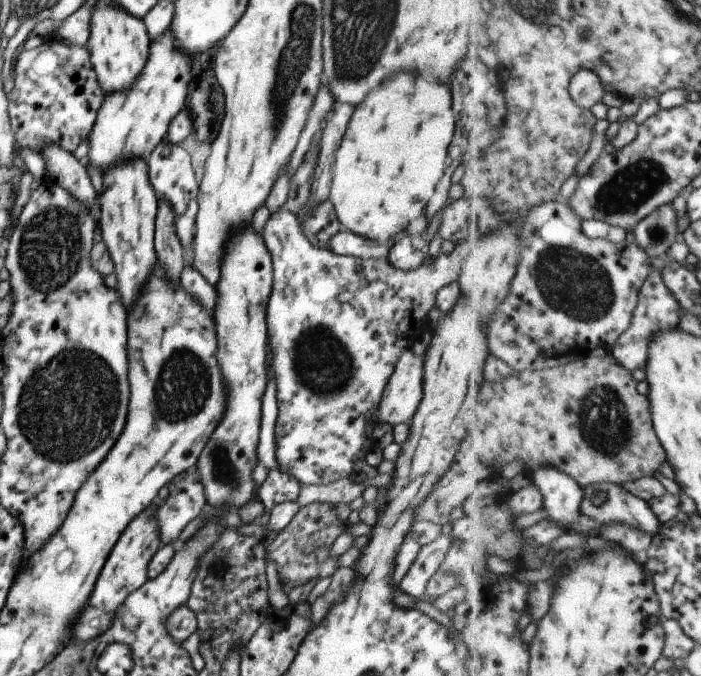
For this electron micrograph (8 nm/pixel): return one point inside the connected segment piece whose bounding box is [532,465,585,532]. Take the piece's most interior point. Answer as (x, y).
(564, 495)

